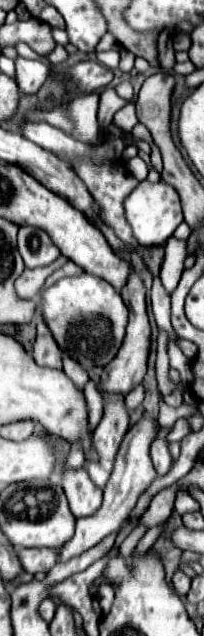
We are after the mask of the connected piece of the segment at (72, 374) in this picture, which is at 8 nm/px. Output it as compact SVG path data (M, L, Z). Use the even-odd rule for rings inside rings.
M65 357L65 359L63 359L63 371L65 371L65 375L75 383L75 387L77 387L79 391L83 391L83 387L85 387L87 381L89 381L89 377L87 377L87 373L79 367L79 363L73 363L73 359Z

